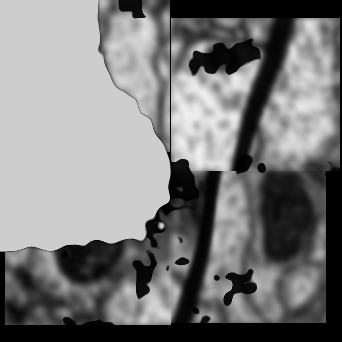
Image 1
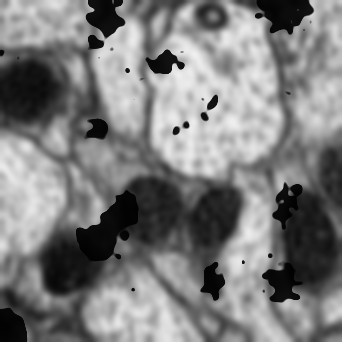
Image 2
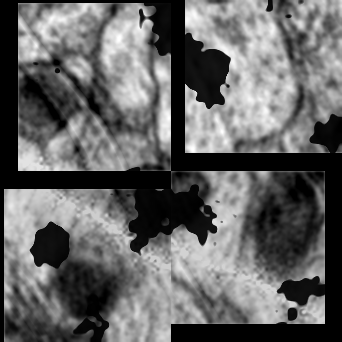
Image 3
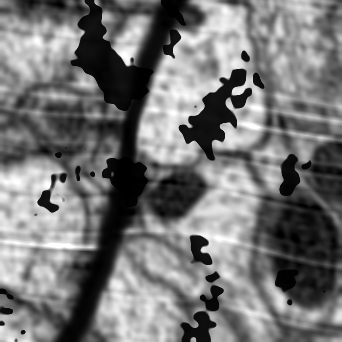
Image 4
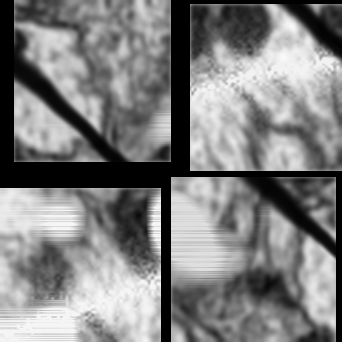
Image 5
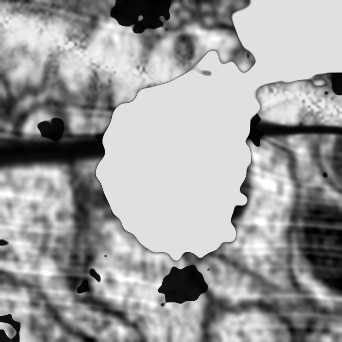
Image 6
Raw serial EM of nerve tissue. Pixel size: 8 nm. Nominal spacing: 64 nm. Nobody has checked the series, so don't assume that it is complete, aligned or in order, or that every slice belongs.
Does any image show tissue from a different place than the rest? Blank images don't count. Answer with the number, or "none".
none

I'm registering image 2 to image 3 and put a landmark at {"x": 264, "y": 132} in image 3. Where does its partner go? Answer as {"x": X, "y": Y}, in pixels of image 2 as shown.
{"x": 254, "y": 157}

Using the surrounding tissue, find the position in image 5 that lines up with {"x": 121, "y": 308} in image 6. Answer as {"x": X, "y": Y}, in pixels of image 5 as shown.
{"x": 113, "y": 330}

